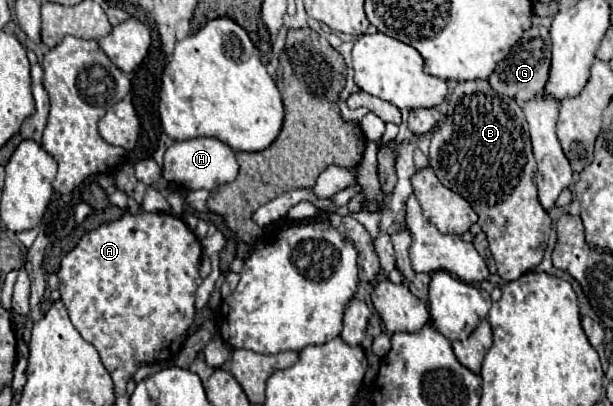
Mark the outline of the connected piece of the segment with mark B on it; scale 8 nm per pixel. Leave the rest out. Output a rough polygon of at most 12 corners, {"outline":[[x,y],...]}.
{"outline":[[486,81],[458,83],[430,167],[488,235],[498,275],[540,265],[528,123]]}

